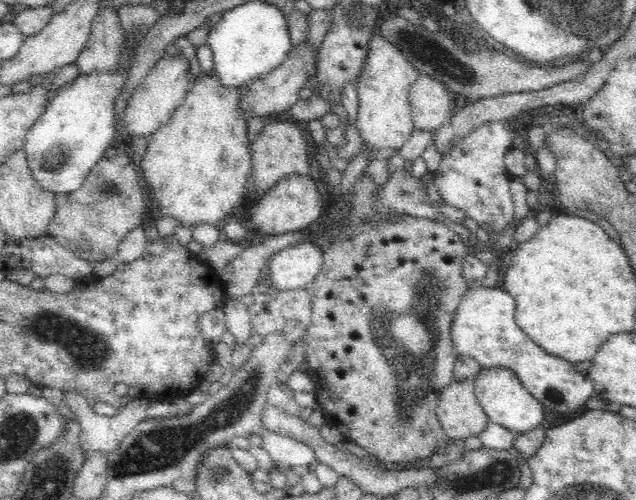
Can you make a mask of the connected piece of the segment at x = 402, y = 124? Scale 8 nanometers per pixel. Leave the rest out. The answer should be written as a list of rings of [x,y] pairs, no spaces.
[[[374,35],[368,51],[366,61],[362,64],[362,72],[355,83],[358,96],[355,127],[366,148],[372,147],[376,151],[382,148],[399,150],[415,129],[410,112],[409,92],[419,72],[401,53],[398,45],[388,41],[384,35]]]

